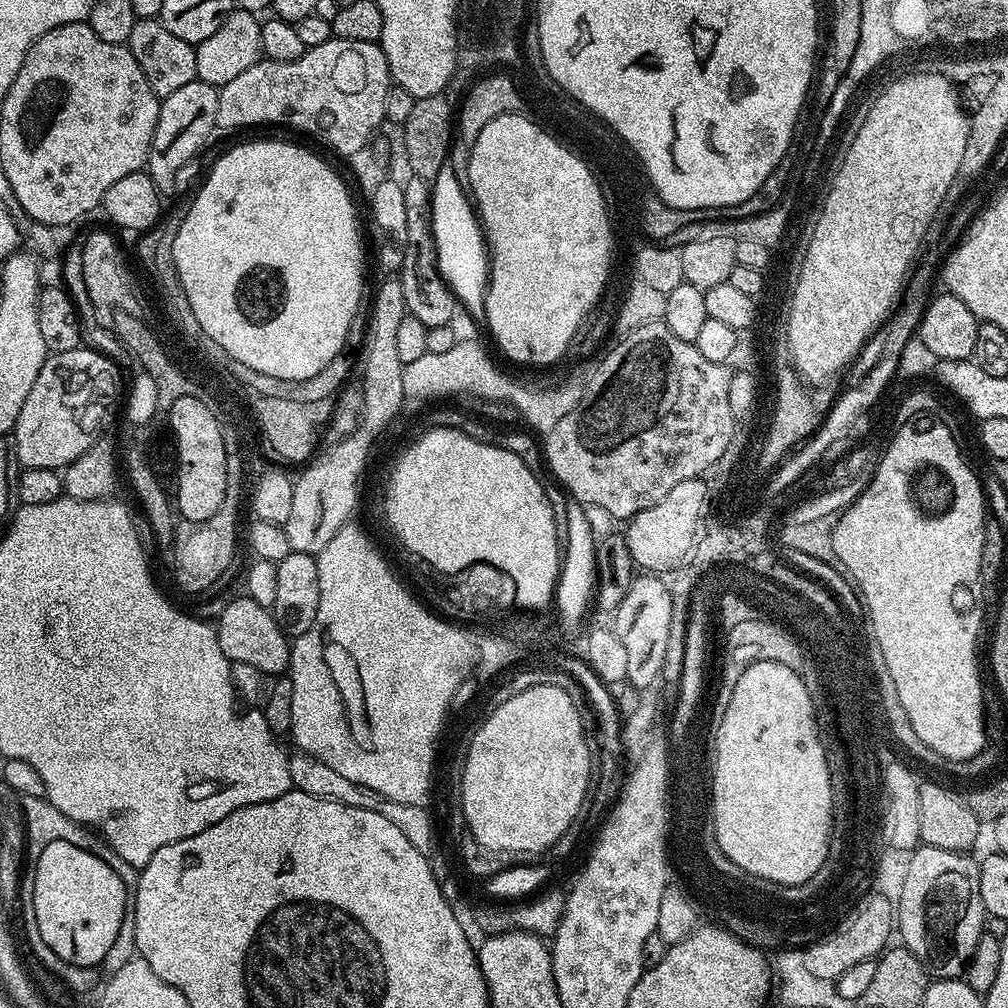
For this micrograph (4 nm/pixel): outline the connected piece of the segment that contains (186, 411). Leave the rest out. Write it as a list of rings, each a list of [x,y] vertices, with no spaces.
[[[177,400],[172,408],[172,424],[178,433],[180,453],[176,461],[180,463],[180,504],[184,512],[188,512],[188,522],[200,525],[222,506],[226,498],[226,453],[220,452],[220,432],[216,424],[212,424],[212,416],[204,412],[204,404],[196,404],[196,400]]]

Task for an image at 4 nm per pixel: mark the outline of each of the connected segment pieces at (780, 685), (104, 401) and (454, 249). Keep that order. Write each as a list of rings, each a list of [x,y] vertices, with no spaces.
[[[754,662],[738,678],[738,686],[730,694],[729,705],[722,715],[721,725],[715,741],[715,753],[712,761],[711,773],[711,812],[713,826],[716,831],[717,845],[725,852],[731,862],[737,863],[744,871],[748,871],[758,878],[768,879],[770,882],[783,885],[805,884],[814,878],[827,856],[829,833],[832,830],[832,811],[830,810],[829,775],[824,748],[821,744],[819,730],[816,725],[816,714],[813,708],[811,694],[803,680],[782,662]]]
[[[91,346],[51,353],[45,359],[26,402],[16,419],[14,447],[24,468],[63,470],[86,450],[105,430],[104,423],[120,392],[120,372],[103,352]]]
[[[447,162],[432,181],[432,226],[431,234],[435,238],[437,268],[440,275],[449,284],[467,312],[478,322],[483,323],[485,314],[484,297],[490,279],[490,260],[488,257],[483,229],[475,214],[469,195],[454,174],[453,164]]]

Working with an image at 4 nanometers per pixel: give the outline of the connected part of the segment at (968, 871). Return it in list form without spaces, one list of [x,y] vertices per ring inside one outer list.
[[[920,846],[910,855],[909,866],[906,871],[906,883],[903,884],[902,896],[894,908],[894,924],[898,929],[898,940],[903,947],[910,950],[910,954],[914,954],[914,958],[918,958],[918,962],[922,962],[924,971],[928,973],[932,980],[955,980],[965,975],[965,968],[971,956],[974,954],[975,947],[978,946],[979,938],[985,933],[986,913],[982,906],[982,894],[978,890],[978,878],[980,877],[980,866],[977,857],[972,857],[968,852],[955,852],[954,850],[938,850],[937,848],[929,848]]]

